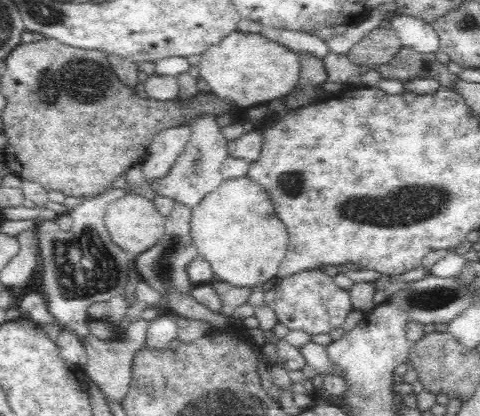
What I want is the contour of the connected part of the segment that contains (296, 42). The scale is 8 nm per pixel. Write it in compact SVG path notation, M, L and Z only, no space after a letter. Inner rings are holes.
M262 27L260 34L298 54L301 52L311 52L311 54L323 59L327 52L331 52L322 39L307 32Z

